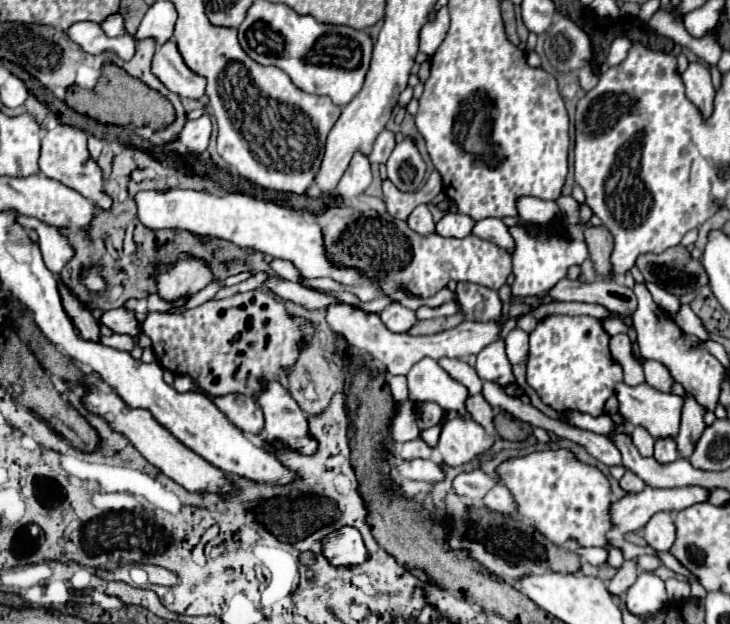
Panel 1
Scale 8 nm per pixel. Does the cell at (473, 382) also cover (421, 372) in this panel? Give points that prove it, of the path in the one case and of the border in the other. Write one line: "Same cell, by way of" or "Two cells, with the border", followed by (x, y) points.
Two cells, with the border (438, 361), (439, 366), (444, 368), (451, 378), (467, 387), (470, 396)

